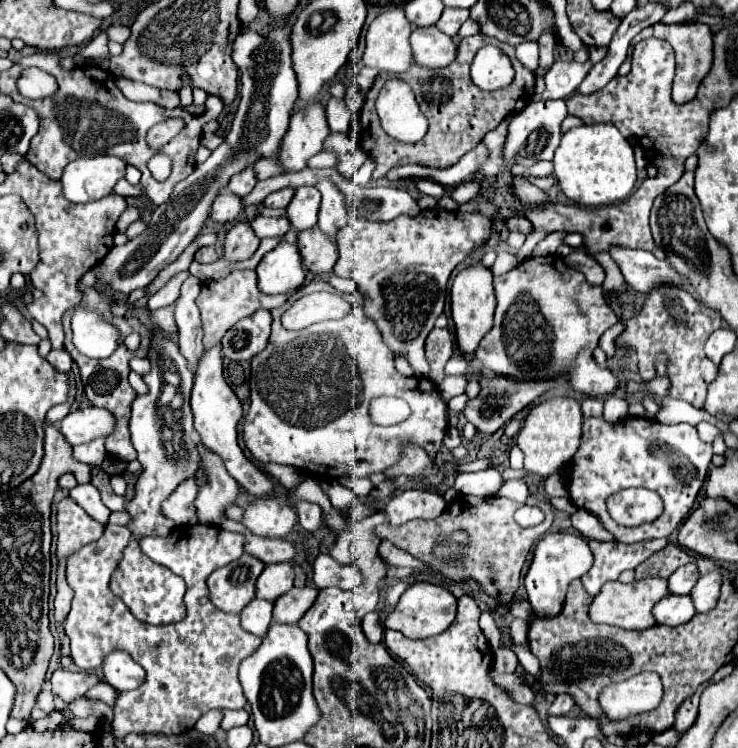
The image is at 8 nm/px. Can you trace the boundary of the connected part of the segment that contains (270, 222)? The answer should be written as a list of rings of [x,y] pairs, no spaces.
[[[258,215],[250,225],[252,225],[258,239],[276,237],[282,241],[284,235],[290,231],[290,221],[286,217],[262,217],[262,215]]]

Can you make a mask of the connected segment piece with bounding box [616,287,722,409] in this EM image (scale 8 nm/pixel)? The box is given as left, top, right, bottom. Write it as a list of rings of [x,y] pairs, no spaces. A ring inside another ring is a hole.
[[[660,287],[652,289],[652,293],[646,295],[642,311],[626,321],[626,331],[620,337],[616,337],[616,347],[636,351],[640,375],[644,381],[652,379],[656,373],[656,355],[666,353],[666,367],[672,379],[670,395],[688,401],[696,409],[702,409],[706,399],[706,387],[718,375],[718,367],[714,369],[714,363],[704,355],[704,343],[716,329],[720,329],[720,325],[720,313],[698,303],[690,293],[684,293],[682,289]]]

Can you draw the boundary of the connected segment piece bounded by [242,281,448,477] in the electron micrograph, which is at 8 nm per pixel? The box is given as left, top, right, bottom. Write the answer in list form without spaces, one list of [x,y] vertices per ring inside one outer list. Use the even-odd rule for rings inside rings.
[[[312,281],[310,285],[300,287],[282,307],[276,307],[272,313],[272,335],[262,353],[252,359],[250,375],[250,411],[242,423],[242,439],[248,451],[262,463],[280,463],[292,465],[314,477],[344,477],[356,475],[366,477],[374,471],[384,471],[400,459],[400,443],[412,439],[416,445],[424,447],[430,457],[442,445],[442,439],[448,431],[446,405],[440,399],[434,383],[422,377],[404,377],[394,367],[394,355],[384,345],[376,323],[364,315],[364,299],[360,293],[340,293],[324,281]],[[330,291],[344,297],[350,303],[350,311],[344,319],[338,321],[320,321],[302,331],[288,331],[282,327],[280,317],[290,307],[292,301],[306,293]],[[394,395],[406,399],[412,413],[406,421],[392,427],[378,427],[370,421],[368,407],[374,397]]]

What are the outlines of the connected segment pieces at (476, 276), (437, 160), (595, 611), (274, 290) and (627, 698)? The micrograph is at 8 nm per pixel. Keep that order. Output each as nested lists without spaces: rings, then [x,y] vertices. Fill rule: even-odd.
[[[474,263],[468,269],[460,271],[458,277],[454,279],[452,291],[450,291],[450,311],[452,311],[452,321],[456,327],[456,345],[460,353],[472,355],[476,351],[476,345],[480,345],[482,337],[492,329],[492,319],[494,319],[494,309],[496,309],[496,299],[494,299],[494,285],[492,285],[492,273],[488,267],[482,263]]]
[[[478,33],[474,37],[468,37],[468,39],[460,41],[458,57],[452,65],[448,65],[448,69],[426,69],[426,67],[414,63],[406,73],[400,73],[400,75],[398,73],[396,75],[380,73],[376,77],[372,89],[366,95],[364,107],[358,115],[358,125],[352,131],[352,139],[356,139],[360,149],[364,149],[364,153],[370,155],[376,163],[376,169],[372,171],[372,181],[380,181],[388,175],[390,169],[402,167],[402,165],[408,165],[408,163],[422,165],[422,167],[432,167],[432,169],[446,169],[446,167],[452,167],[470,149],[474,149],[482,141],[484,133],[496,129],[504,117],[522,111],[530,103],[530,99],[534,95],[534,79],[536,77],[530,69],[526,69],[518,61],[514,61],[514,47],[512,45],[490,39],[482,33]],[[488,43],[500,47],[512,59],[512,65],[514,65],[514,71],[516,71],[514,81],[508,87],[502,87],[502,89],[496,89],[496,91],[480,89],[470,77],[470,63],[474,59],[476,51],[480,47],[488,45]],[[398,77],[414,89],[420,111],[426,115],[426,119],[430,123],[428,133],[418,143],[412,143],[412,145],[410,143],[400,143],[400,141],[388,137],[384,133],[384,129],[380,127],[380,121],[378,121],[378,115],[376,115],[376,109],[374,109],[378,89],[382,89],[382,85],[388,79],[398,79]]]
[[[648,577],[648,579],[632,581],[632,583],[610,581],[594,597],[594,601],[590,605],[590,619],[594,623],[616,625],[622,629],[648,629],[648,627],[656,625],[656,621],[652,617],[652,607],[666,595],[668,595],[668,581],[666,579]]]
[[[280,243],[268,251],[256,267],[258,289],[266,295],[290,293],[304,281],[304,269],[296,245]]]
[[[644,671],[628,681],[612,683],[600,693],[600,707],[608,719],[626,719],[642,711],[652,711],[662,699],[660,677]]]

